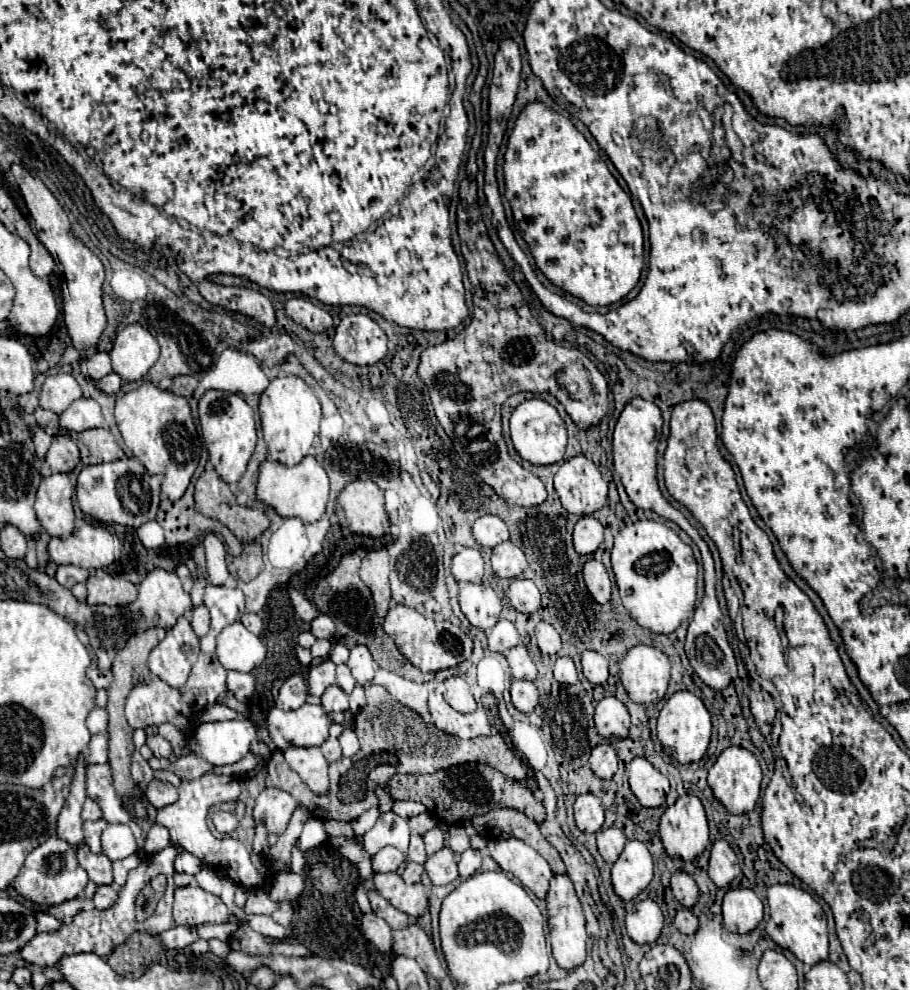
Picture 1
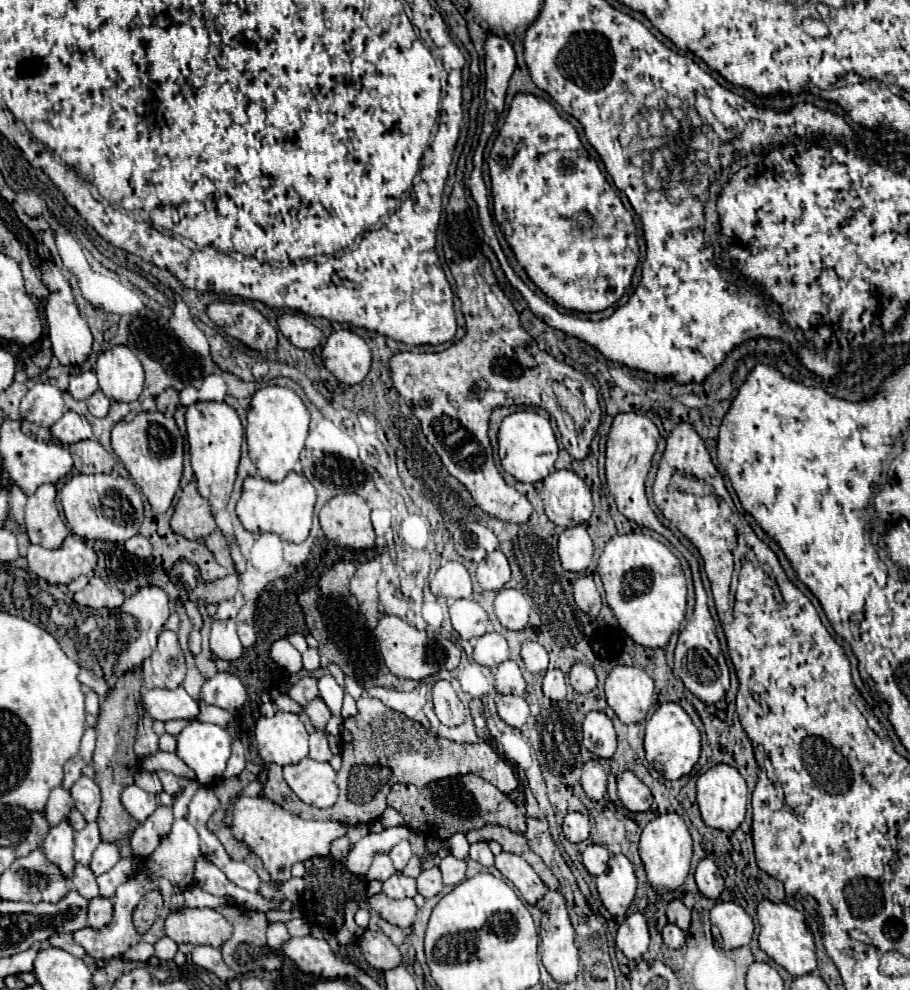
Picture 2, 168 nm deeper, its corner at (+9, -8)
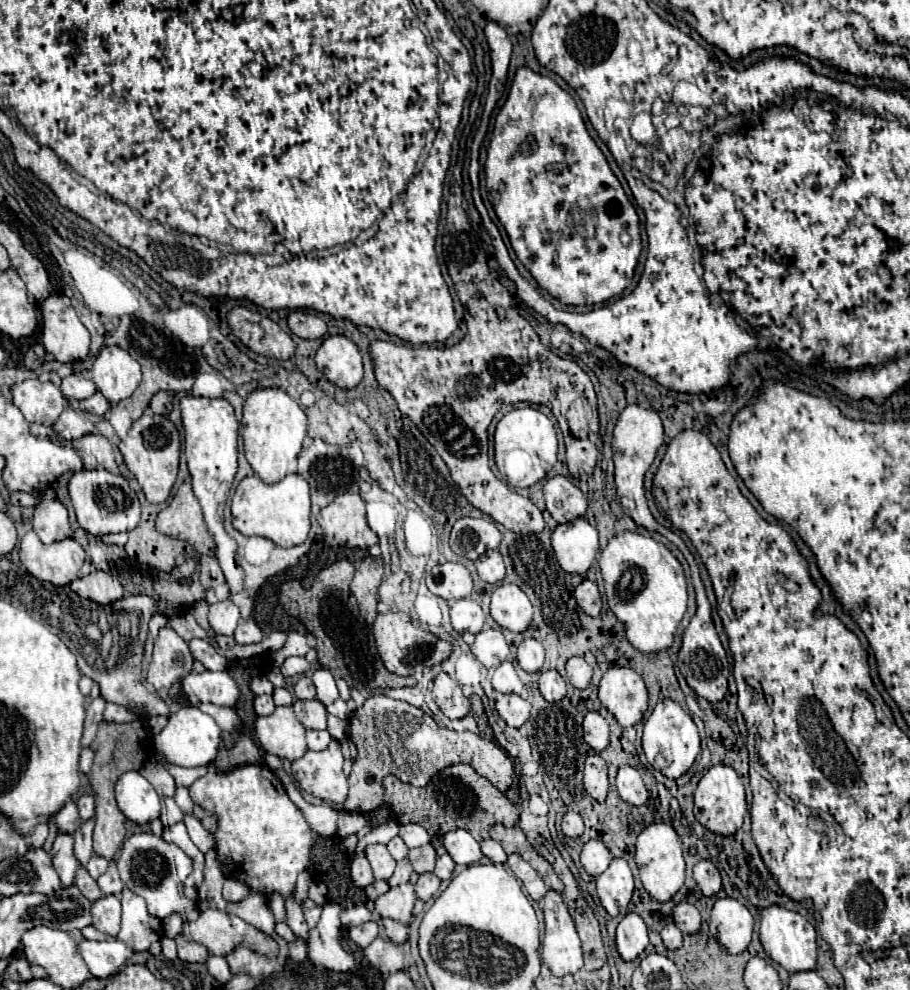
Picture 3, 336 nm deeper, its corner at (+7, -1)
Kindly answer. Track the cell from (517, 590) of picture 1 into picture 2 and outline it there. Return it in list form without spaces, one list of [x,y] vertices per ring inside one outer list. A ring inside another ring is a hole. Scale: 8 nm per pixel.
[[[502,588],[494,600],[494,610],[502,626],[510,630],[522,630],[528,624],[530,600],[520,590]]]

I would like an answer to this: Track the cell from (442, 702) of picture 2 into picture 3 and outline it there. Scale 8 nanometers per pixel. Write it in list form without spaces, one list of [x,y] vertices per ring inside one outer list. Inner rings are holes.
[[[446,673],[436,675],[432,687],[432,699],[438,703],[442,713],[450,719],[462,719],[470,713],[470,703],[462,695],[462,689]]]

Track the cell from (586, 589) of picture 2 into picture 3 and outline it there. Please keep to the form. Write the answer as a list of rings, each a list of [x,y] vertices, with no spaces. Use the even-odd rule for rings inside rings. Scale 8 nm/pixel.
[[[582,581],[582,583],[574,589],[574,597],[576,597],[578,607],[580,607],[586,615],[598,617],[598,613],[600,613],[600,609],[602,609],[602,599],[600,599],[600,593],[598,593],[596,583],[592,583],[592,581]]]

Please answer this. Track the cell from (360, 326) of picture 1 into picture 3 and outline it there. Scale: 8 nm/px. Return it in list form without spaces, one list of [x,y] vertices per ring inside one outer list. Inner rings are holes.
[[[342,335],[324,339],[316,351],[316,367],[330,383],[342,389],[354,389],[362,381],[362,355],[358,347]]]

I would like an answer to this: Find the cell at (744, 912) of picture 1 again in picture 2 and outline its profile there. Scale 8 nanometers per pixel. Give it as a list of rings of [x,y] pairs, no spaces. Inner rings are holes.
[[[718,902],[710,910],[710,922],[712,922],[714,940],[726,950],[746,946],[754,932],[752,918],[736,902]]]

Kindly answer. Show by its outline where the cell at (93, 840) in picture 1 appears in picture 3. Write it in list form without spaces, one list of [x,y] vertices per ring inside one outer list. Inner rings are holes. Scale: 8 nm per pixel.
[[[88,819],[80,825],[80,829],[72,835],[74,837],[74,853],[80,865],[86,865],[86,861],[92,857],[92,831],[94,831],[94,819]]]

